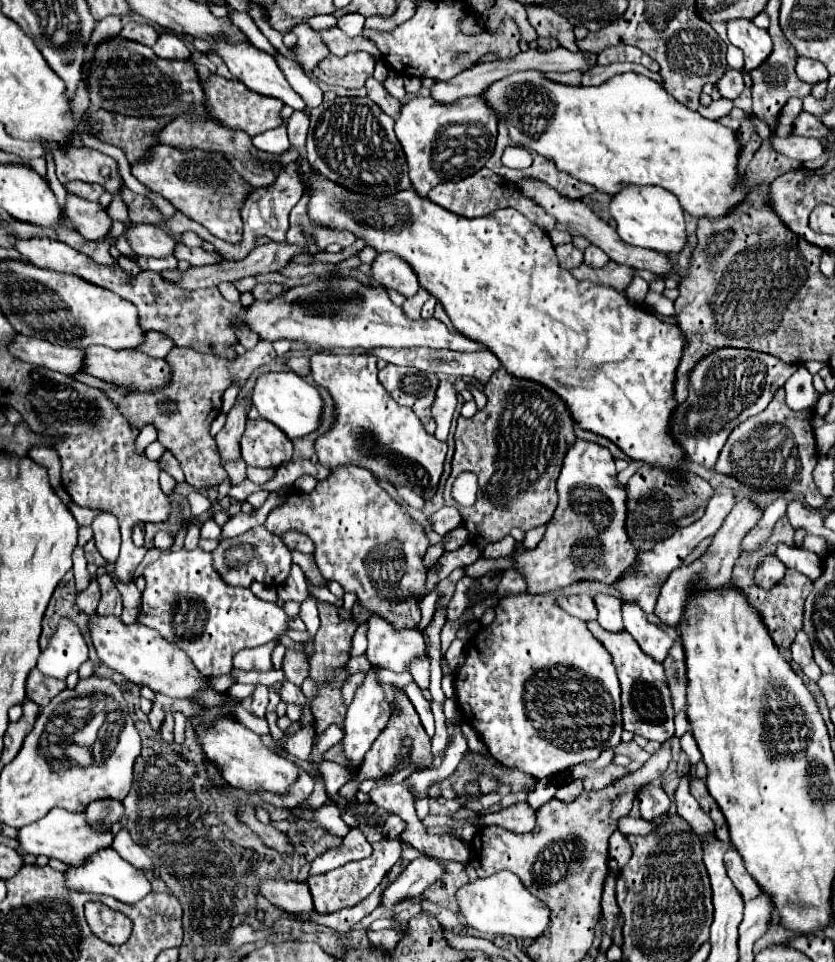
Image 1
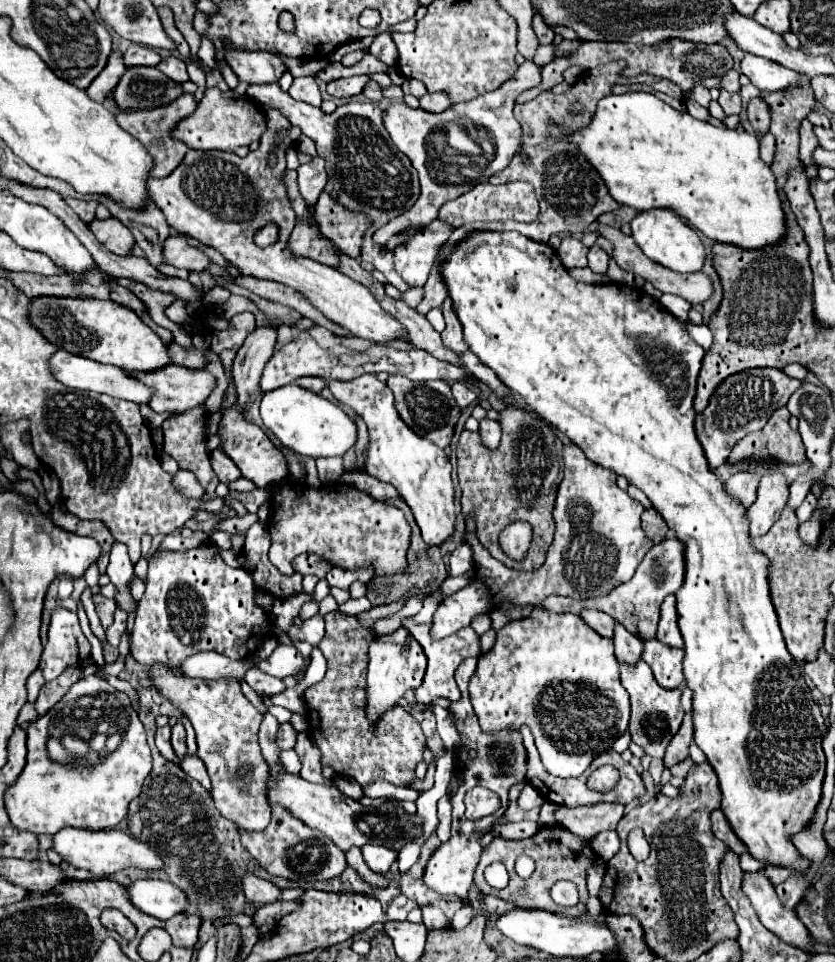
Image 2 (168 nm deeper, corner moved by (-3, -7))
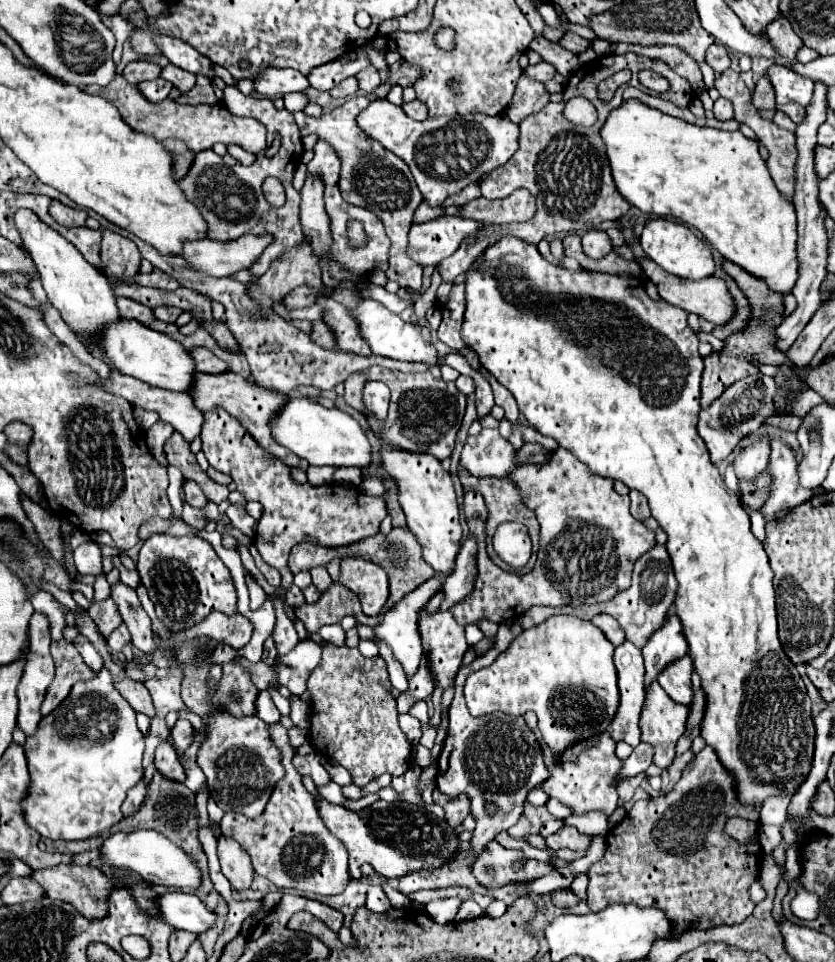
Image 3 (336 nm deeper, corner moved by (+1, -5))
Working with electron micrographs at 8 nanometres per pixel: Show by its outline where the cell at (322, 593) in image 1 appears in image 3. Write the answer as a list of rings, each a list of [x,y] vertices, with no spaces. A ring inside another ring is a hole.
[[[436,573],[430,581],[422,583],[420,587],[416,587],[414,591],[410,591],[400,603],[396,603],[394,609],[390,609],[386,615],[384,615],[384,621],[374,629],[376,635],[388,643],[396,655],[396,659],[402,663],[406,675],[414,675],[414,669],[418,669],[418,663],[420,663],[420,655],[422,655],[422,643],[420,643],[420,629],[418,629],[418,619],[420,619],[420,611],[426,607],[426,603],[430,601],[430,597],[434,597],[438,591],[442,589],[442,581],[440,581],[440,575]]]

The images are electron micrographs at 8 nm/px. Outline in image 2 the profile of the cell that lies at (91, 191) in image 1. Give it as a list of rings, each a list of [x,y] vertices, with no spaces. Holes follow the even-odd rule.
[[[68,197],[66,203],[74,209],[74,213],[76,213],[84,223],[90,223],[90,221],[94,219],[94,213],[96,213],[96,207],[98,207],[96,201],[80,201],[80,199]]]

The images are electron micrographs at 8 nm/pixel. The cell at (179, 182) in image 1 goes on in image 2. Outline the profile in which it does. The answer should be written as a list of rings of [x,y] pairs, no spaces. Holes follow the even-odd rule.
[[[264,107],[264,113],[266,113],[268,129],[264,131],[264,135],[260,139],[260,147],[256,151],[252,151],[252,153],[248,153],[246,157],[240,159],[236,153],[228,153],[228,151],[194,151],[194,149],[190,149],[186,153],[184,161],[166,179],[148,179],[148,195],[150,195],[150,199],[162,209],[162,213],[166,215],[166,221],[172,227],[176,227],[178,231],[182,231],[186,235],[192,235],[194,239],[202,241],[204,245],[214,247],[232,265],[236,265],[244,275],[252,275],[252,277],[258,277],[258,279],[270,279],[270,281],[276,281],[276,283],[294,287],[326,319],[338,323],[340,327],[344,327],[352,335],[362,337],[362,339],[368,339],[372,343],[388,343],[388,341],[394,341],[394,339],[406,339],[404,327],[380,307],[380,303],[372,297],[372,293],[364,285],[360,285],[358,281],[352,281],[350,277],[342,275],[334,267],[326,267],[322,263],[314,263],[312,259],[306,259],[306,257],[294,257],[294,255],[290,255],[286,251],[286,241],[290,237],[290,231],[294,229],[296,215],[294,215],[294,211],[290,207],[290,201],[286,197],[286,187],[282,185],[280,177],[282,177],[282,171],[286,169],[284,147],[286,145],[296,145],[296,141],[298,141],[298,137],[300,137],[302,131],[298,127],[294,127],[284,115],[280,115],[278,111],[274,111],[270,107]],[[280,131],[286,133],[286,137],[284,137],[286,141],[280,143],[280,145],[276,145],[276,137],[278,137]],[[272,153],[276,155],[276,165],[274,167],[268,165],[268,157]],[[268,221],[274,221],[280,227],[280,237],[278,237],[278,241],[272,247],[260,249],[252,241],[252,235],[262,225],[266,225]]]

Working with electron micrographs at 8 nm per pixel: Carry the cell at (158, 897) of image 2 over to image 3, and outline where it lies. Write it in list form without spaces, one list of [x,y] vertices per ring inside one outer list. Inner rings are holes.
[[[166,893],[158,897],[158,907],[162,919],[174,929],[184,929],[190,933],[206,933],[214,927],[216,915],[204,907],[204,903],[194,893]]]

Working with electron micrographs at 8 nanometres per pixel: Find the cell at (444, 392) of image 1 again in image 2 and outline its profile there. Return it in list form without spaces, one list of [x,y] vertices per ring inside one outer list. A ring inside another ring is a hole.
[[[454,383],[452,385],[452,395],[458,401],[458,407],[464,409],[466,405],[470,405],[476,399],[476,393],[472,393],[464,383]]]

